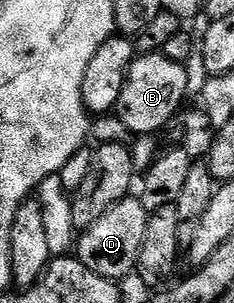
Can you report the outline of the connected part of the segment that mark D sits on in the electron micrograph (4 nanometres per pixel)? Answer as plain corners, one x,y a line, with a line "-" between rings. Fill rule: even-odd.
126,198
120,200
116,206
107,212
89,229
80,233
81,241
77,244
75,255
78,260
83,262
83,266
87,266
87,270
95,270
95,274
99,274
108,280
124,281
124,276
133,276
137,270
139,262
139,250
143,250
143,238
147,238
147,222
149,221
150,212
146,210
140,199

